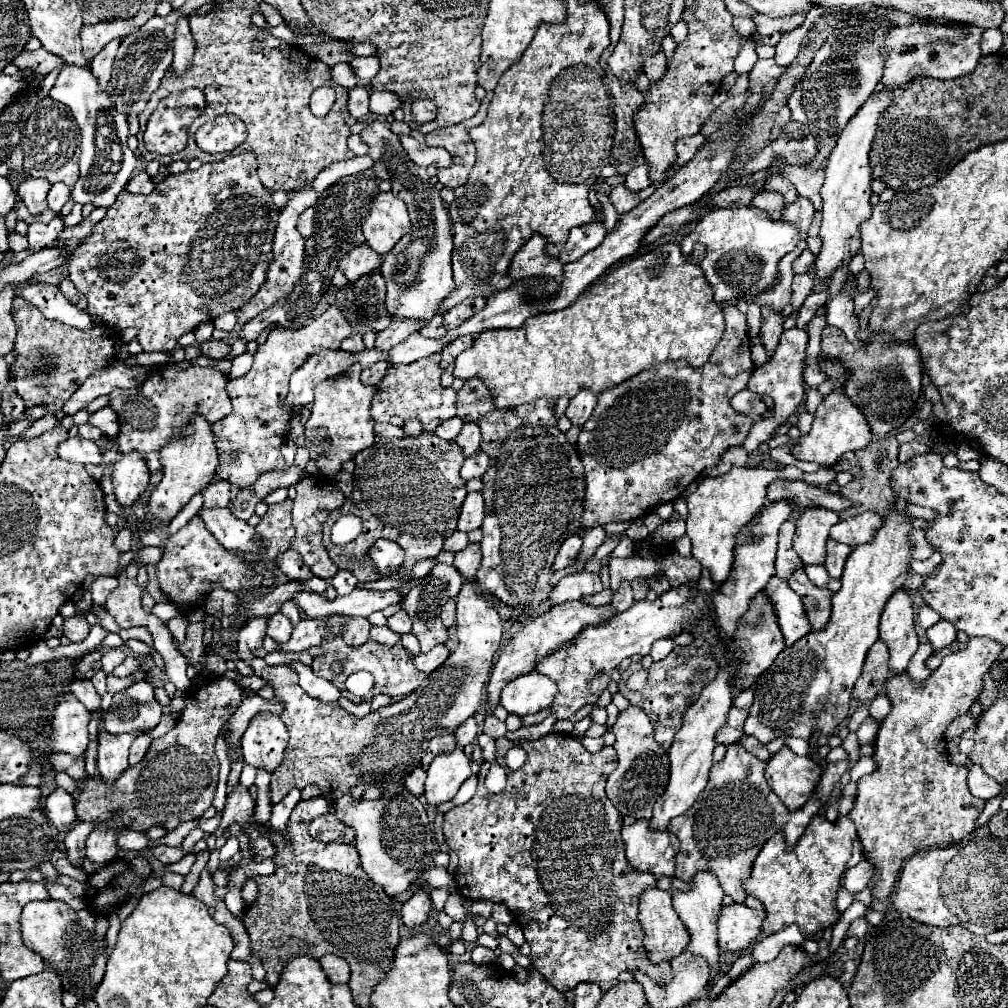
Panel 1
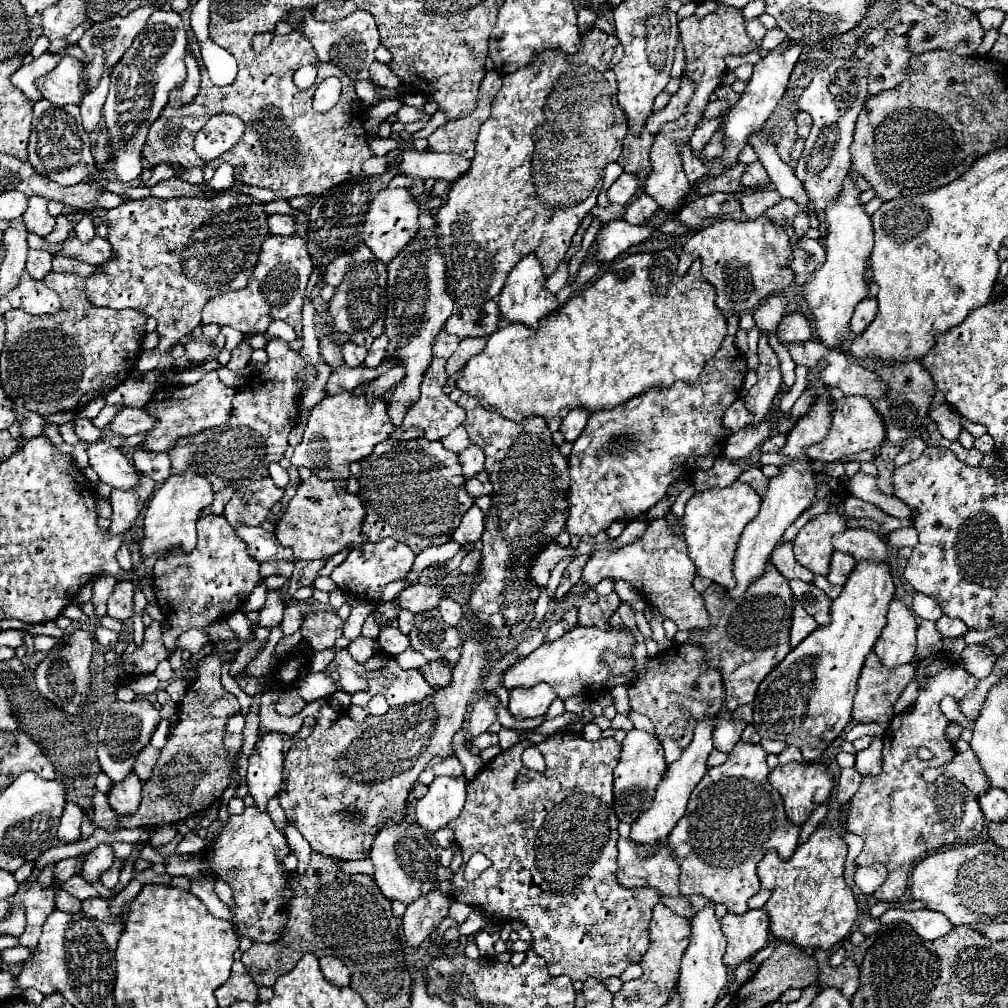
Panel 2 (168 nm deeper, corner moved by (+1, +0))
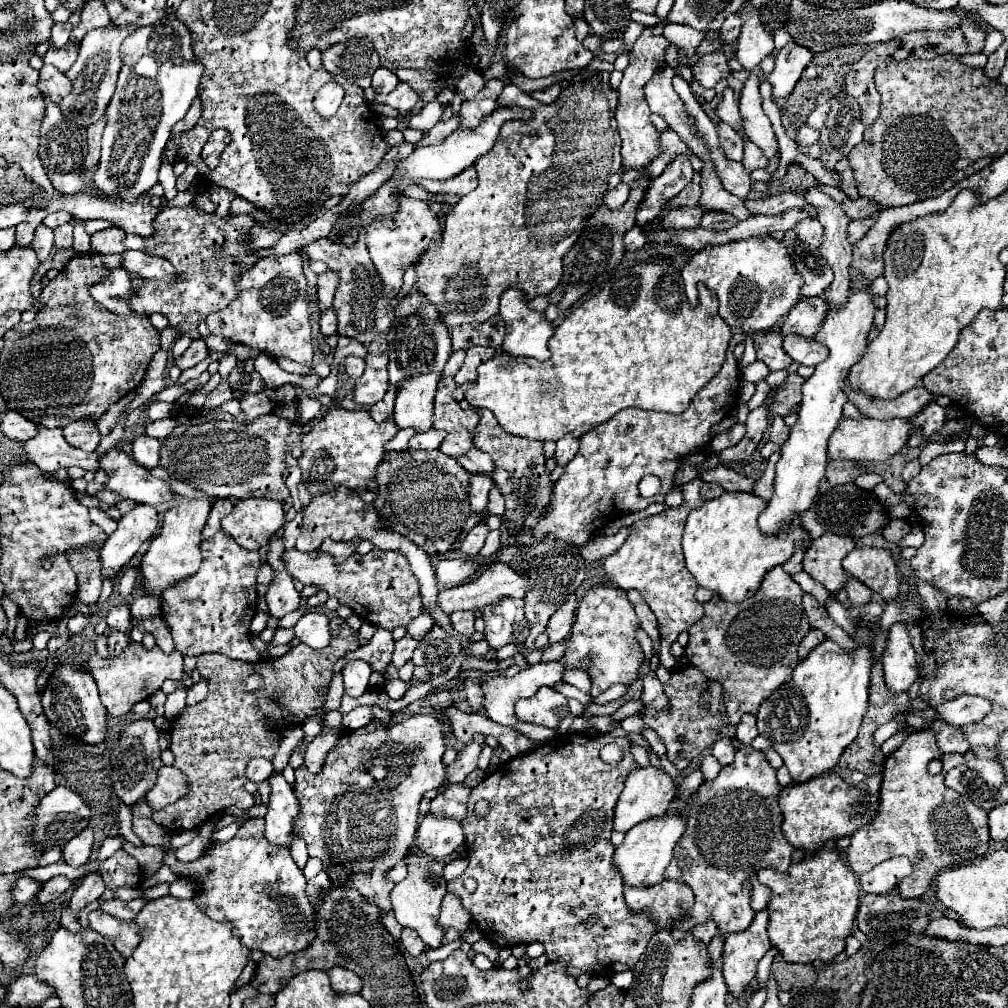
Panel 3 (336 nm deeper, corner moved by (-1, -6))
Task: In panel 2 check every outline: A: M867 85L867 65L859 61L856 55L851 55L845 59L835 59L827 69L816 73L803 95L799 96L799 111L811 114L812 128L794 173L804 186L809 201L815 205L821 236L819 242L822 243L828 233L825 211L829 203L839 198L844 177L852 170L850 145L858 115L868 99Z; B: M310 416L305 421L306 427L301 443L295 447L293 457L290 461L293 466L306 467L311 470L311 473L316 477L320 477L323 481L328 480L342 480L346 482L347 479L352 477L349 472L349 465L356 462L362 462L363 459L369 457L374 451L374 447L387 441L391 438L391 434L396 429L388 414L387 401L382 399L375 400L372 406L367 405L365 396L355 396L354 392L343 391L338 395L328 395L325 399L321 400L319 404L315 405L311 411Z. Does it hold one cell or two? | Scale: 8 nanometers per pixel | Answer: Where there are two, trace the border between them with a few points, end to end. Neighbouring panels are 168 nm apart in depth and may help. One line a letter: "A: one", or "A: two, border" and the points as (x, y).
A: one
B: one

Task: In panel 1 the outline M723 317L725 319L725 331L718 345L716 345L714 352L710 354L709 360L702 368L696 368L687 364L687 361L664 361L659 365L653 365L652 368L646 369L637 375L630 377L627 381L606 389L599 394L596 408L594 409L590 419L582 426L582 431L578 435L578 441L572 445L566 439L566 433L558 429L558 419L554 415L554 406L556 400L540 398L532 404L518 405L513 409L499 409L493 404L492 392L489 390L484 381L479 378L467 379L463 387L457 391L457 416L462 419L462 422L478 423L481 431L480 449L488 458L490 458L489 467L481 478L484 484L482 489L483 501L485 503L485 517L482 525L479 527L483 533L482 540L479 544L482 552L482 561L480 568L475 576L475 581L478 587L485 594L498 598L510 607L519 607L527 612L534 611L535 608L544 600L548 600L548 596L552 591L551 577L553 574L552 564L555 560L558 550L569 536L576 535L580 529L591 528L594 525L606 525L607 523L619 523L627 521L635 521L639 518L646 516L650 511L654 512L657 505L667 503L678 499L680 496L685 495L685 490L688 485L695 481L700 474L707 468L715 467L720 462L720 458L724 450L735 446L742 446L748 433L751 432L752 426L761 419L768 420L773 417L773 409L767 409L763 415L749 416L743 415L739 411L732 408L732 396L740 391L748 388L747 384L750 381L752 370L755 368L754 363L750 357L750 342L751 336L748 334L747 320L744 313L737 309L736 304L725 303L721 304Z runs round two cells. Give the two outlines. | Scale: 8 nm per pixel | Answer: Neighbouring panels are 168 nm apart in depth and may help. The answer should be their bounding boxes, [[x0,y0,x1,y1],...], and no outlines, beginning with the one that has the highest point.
[[576,303,773,528],[457,378,586,612]]

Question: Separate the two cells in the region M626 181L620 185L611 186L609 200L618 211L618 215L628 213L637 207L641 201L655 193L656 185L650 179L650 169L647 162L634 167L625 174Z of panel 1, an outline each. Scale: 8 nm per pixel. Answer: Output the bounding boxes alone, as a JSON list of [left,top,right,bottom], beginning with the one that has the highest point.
[[623,162,653,192],[609,183,656,215]]

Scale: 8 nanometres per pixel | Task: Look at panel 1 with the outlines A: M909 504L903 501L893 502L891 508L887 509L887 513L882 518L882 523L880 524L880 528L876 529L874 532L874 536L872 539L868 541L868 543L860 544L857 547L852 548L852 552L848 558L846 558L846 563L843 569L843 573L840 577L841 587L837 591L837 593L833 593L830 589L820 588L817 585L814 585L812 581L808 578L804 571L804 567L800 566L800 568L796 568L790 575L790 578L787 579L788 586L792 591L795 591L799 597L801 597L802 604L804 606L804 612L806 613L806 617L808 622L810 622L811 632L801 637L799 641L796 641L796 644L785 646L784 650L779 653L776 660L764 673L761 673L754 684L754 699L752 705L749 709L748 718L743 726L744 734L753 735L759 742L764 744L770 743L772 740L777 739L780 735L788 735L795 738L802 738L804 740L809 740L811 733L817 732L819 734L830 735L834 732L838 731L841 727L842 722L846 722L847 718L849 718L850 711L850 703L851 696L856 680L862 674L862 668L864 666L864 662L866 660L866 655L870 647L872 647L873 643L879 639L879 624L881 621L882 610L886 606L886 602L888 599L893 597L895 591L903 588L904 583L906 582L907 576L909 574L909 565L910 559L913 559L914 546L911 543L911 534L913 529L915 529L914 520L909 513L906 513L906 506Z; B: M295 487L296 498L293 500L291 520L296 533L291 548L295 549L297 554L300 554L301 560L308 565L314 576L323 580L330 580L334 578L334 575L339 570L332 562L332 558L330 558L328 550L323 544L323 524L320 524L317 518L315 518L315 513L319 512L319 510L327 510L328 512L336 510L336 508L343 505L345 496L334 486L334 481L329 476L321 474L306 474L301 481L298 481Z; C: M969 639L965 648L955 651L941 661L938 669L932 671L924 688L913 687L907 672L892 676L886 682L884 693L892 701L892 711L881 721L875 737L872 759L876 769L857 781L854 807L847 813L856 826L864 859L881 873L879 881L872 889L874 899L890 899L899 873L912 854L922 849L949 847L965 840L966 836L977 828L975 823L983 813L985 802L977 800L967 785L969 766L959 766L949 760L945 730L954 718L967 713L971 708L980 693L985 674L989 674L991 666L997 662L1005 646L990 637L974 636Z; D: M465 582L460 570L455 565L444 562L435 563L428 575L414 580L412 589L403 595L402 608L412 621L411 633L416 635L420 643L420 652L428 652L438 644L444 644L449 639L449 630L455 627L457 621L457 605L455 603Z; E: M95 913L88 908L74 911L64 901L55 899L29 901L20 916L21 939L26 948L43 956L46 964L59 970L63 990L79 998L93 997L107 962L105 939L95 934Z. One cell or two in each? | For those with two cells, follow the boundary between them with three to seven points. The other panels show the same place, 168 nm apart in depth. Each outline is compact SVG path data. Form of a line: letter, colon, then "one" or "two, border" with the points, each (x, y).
A: two, border (833, 594), (830, 599), (831, 610), (828, 620), (820, 630), (811, 631)
B: one
C: one
D: two, border (454, 600), (449, 599), (440, 609), (441, 622), (448, 630)
E: one

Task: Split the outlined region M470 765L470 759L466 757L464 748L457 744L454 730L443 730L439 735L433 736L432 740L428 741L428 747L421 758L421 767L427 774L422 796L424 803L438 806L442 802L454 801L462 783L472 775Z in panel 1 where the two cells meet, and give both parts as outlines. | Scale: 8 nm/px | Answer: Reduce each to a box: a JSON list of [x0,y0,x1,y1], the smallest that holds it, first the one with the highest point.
[[421,730,457,770],[424,744,472,806]]

